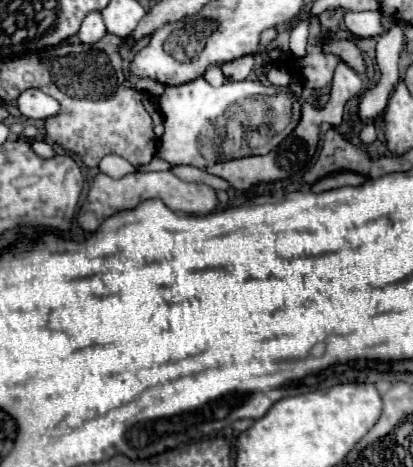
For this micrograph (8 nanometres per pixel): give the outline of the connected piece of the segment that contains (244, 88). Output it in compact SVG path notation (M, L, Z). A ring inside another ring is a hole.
M196 78L196 80L188 82L188 84L182 84L182 86L166 86L164 94L160 96L164 134L160 138L160 150L156 152L156 156L166 160L172 166L190 164L190 166L206 168L208 160L198 150L198 134L200 134L200 130L210 120L220 118L228 110L228 106L234 104L236 100L240 100L244 96L252 96L252 94L276 94L276 92L278 92L278 88L262 86L262 82L252 82L252 80L224 82L220 88L214 88L204 78Z

